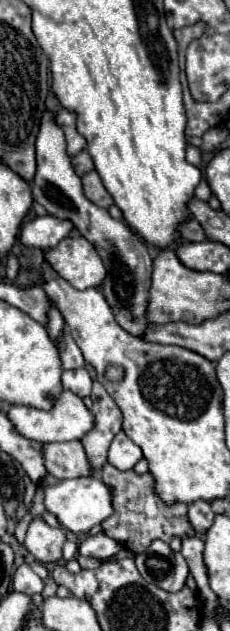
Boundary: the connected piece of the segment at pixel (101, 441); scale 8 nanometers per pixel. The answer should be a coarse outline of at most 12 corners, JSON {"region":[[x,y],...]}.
{"region":[[93,382],[95,428],[81,438],[99,474],[107,450],[121,432],[121,410],[107,390]]}

